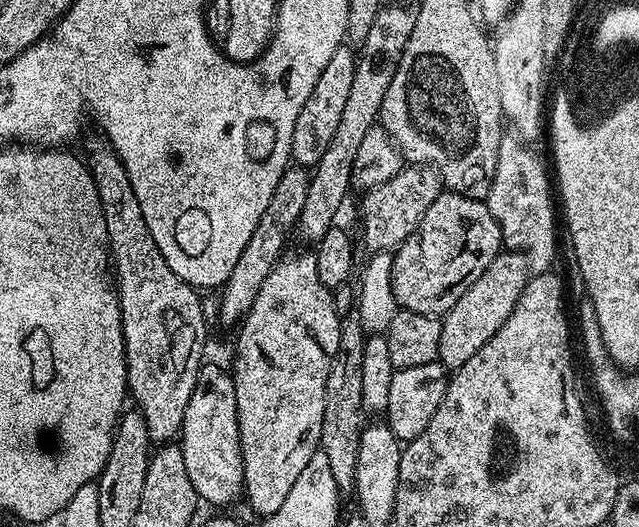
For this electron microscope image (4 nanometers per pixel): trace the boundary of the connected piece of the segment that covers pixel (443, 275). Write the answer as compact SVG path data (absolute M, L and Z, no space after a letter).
M440 192L426 207L415 231L391 254L397 306L431 317L448 313L501 251L500 228L481 198Z

